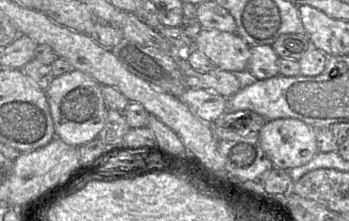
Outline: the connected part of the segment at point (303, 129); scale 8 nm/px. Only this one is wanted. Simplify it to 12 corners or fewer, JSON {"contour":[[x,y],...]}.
{"contour":[[298,119],[266,121],[258,136],[276,168],[300,167],[319,152]]}

